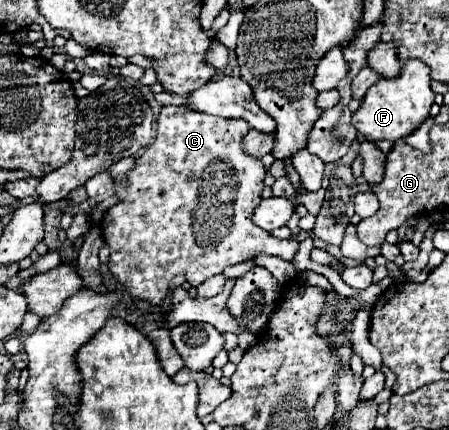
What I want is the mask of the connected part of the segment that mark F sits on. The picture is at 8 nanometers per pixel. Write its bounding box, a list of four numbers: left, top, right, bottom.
[353,60,433,142]

